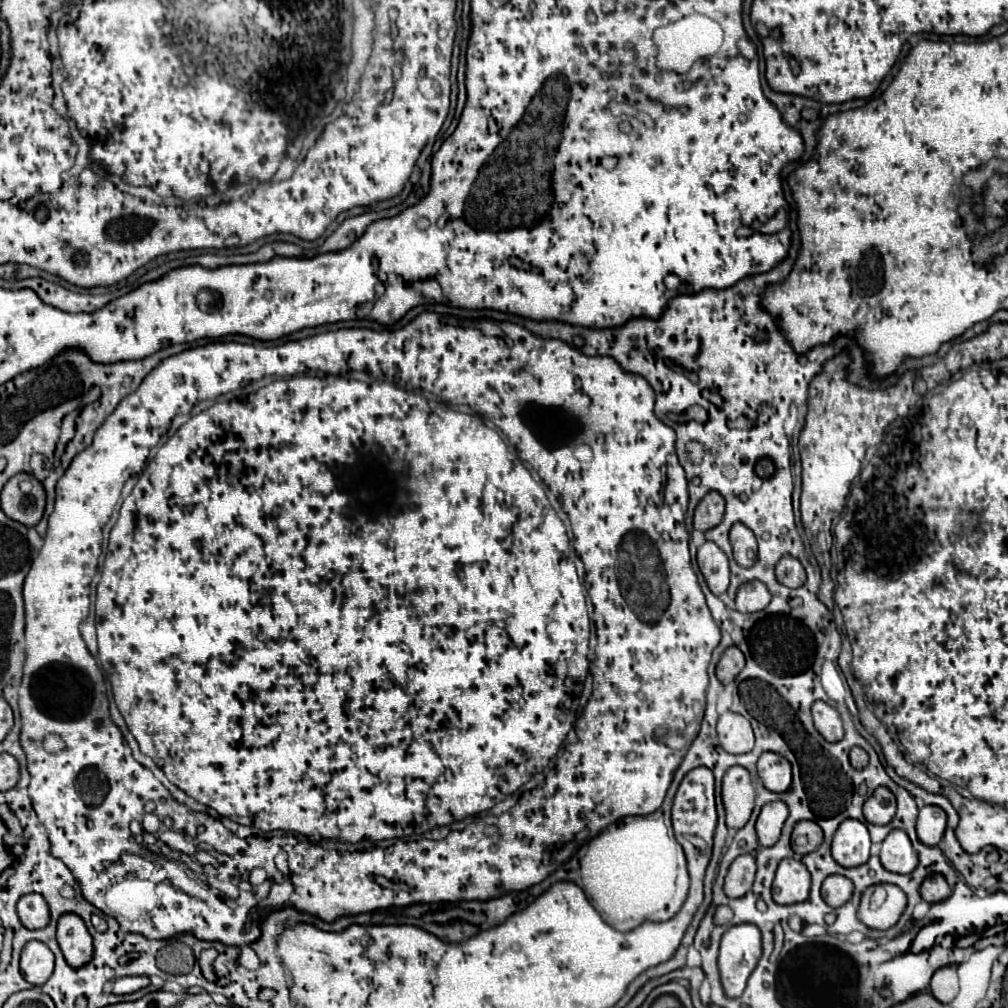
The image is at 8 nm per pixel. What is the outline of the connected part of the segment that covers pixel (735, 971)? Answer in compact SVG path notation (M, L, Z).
M751 923L733 925L723 933L719 973L727 997L739 997L761 957L761 931Z

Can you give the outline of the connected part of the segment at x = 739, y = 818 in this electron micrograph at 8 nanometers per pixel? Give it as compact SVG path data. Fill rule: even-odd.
M731 767L722 779L722 801L727 813L727 827L741 829L753 811L755 787L745 767Z

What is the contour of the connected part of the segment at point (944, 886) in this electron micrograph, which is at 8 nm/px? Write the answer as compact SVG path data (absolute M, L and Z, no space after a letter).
M929 875L921 885L921 897L927 903L939 903L951 895L951 887L943 875Z

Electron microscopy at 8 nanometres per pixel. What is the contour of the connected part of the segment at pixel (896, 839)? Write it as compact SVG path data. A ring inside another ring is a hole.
M893 829L887 835L887 839L881 843L881 863L891 873L911 873L917 867L919 855L905 831Z

